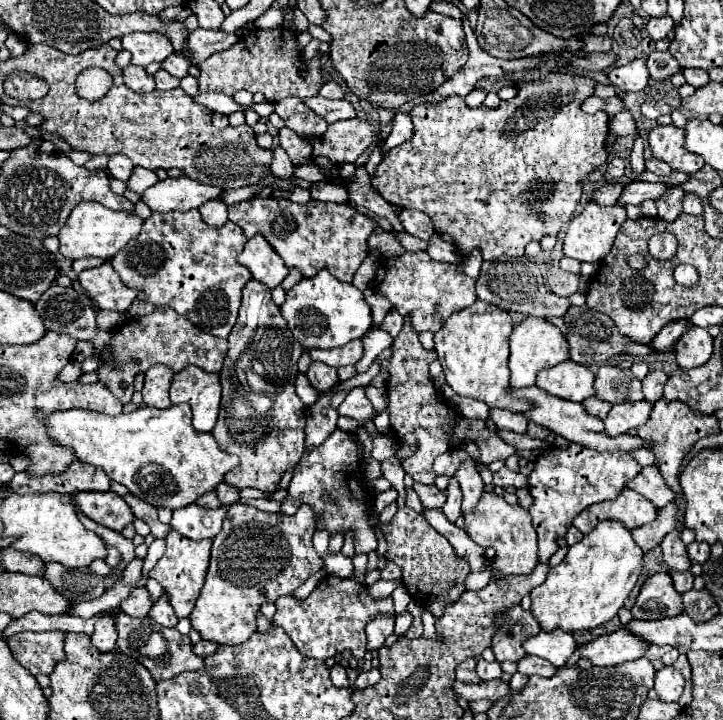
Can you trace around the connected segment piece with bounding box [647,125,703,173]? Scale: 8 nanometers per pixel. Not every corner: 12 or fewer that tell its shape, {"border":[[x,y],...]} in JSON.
{"border":[[657,125],[647,141],[653,157],[697,173],[703,159],[685,149],[685,129]]}

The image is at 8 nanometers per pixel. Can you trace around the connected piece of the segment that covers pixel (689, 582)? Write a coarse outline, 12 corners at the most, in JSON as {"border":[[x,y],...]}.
{"border":[[673,571],[677,593],[693,589],[693,573]]}

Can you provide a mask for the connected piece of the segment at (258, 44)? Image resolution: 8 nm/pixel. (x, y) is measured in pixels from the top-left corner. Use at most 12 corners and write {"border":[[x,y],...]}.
{"border":[[253,29],[201,67],[199,93],[313,97],[319,55],[295,33]]}

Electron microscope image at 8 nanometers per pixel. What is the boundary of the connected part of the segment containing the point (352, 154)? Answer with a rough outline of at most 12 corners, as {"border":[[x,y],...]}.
{"border":[[349,119],[311,139],[313,157],[355,163],[375,129]]}

